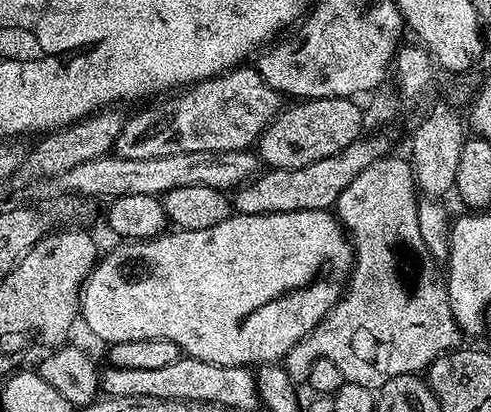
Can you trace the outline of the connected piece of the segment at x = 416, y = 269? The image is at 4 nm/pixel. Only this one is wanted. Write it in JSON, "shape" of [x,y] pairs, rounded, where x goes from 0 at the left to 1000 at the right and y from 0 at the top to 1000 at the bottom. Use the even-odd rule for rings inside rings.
{"shape":[[[804,371],[766,386],[762,400],[745,400],[745,410],[697,459],[680,519],[717,595],[717,663],[699,718],[672,760],[578,864],[574,886],[597,930],[625,932],[631,886],[650,871],[670,871],[697,896],[707,927],[772,944],[802,915],[862,903],[894,862],[910,862],[939,840],[941,806],[925,779],[906,670],[898,650],[896,658],[888,650],[894,648],[890,631],[880,626],[876,604],[868,604],[859,563],[851,558],[849,490],[851,461],[837,393],[823,381],[813,386]]]}

